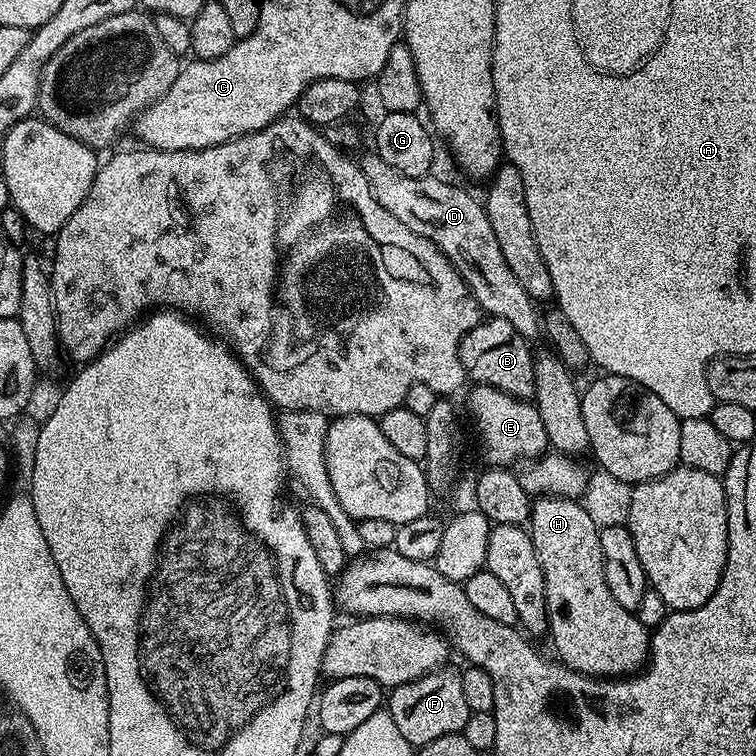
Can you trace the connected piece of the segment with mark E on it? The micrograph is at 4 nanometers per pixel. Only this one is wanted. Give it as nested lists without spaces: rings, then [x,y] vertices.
[[[485,384],[470,388],[467,389],[468,412],[476,423],[476,432],[480,435],[480,444],[484,447],[484,456],[489,465],[516,466],[519,460],[535,462],[549,451],[546,426],[542,426],[535,403],[519,400]]]

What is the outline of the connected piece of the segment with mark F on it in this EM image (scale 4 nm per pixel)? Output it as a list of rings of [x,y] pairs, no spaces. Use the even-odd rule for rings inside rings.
[[[445,666],[414,682],[399,684],[391,689],[386,696],[386,710],[394,718],[402,738],[413,746],[434,742],[434,738],[442,738],[446,734],[463,733],[470,715],[460,672],[452,666]]]

